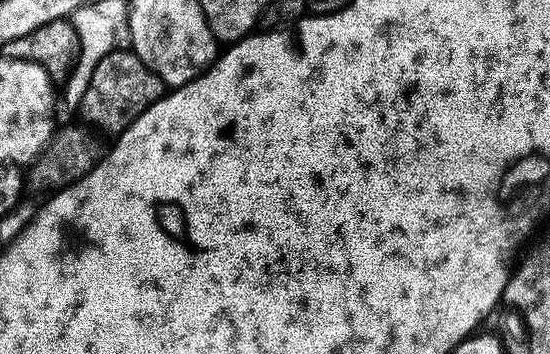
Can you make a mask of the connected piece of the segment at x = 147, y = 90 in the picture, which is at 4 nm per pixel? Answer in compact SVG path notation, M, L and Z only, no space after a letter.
M125 47L115 49L99 59L87 91L83 94L79 113L90 121L90 126L98 125L112 135L119 135L128 125L135 123L135 119L139 119L139 115L143 115L149 105L165 96L166 92L167 87L159 75L155 75L155 71L151 71L151 67L147 67L139 55Z

